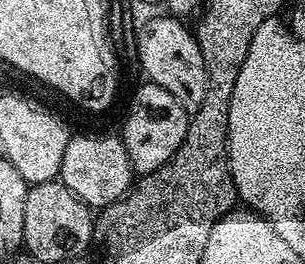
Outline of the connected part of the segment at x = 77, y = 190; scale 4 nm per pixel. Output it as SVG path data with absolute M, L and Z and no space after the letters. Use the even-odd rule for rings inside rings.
M69 136L66 155L62 155L59 180L72 194L93 210L105 209L110 203L124 196L134 184L134 170L126 155L124 142L116 137Z

